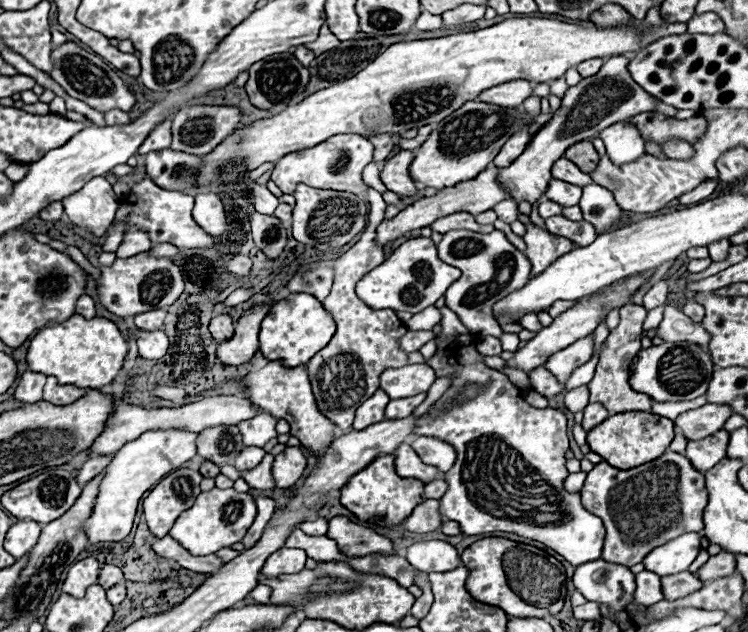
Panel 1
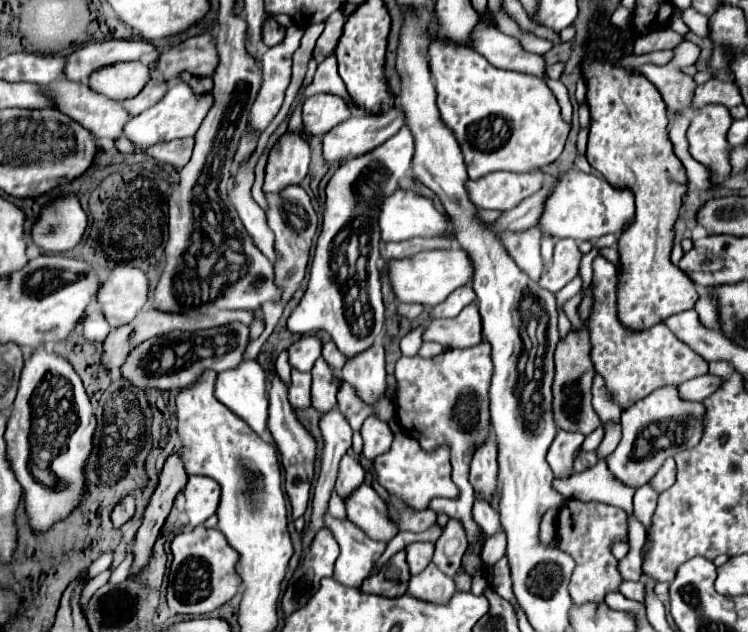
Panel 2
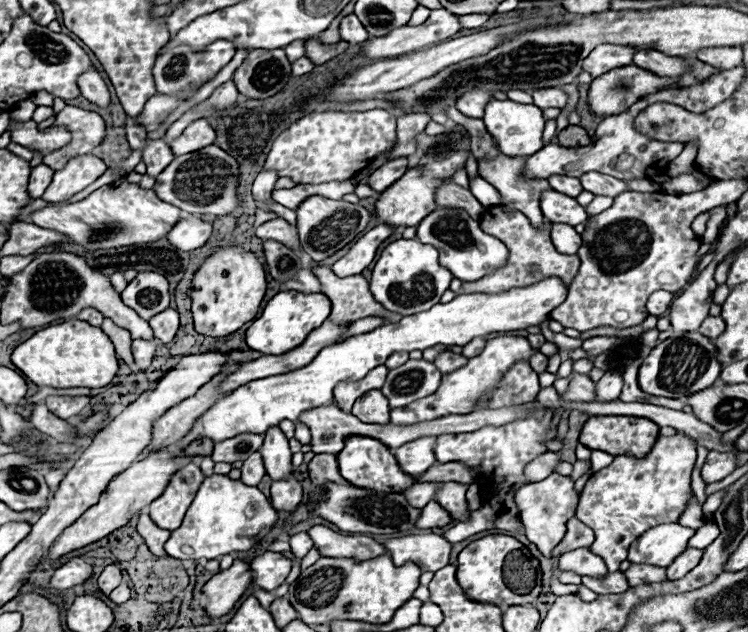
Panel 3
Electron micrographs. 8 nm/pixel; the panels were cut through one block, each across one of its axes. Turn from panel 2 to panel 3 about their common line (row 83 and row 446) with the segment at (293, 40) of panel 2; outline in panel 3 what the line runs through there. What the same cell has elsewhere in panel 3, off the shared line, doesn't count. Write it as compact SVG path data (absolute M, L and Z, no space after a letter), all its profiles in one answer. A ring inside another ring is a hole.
M272 426L264 434L264 444L260 448L264 458L264 466L272 480L286 480L292 476L292 452L288 446L288 438L278 426Z

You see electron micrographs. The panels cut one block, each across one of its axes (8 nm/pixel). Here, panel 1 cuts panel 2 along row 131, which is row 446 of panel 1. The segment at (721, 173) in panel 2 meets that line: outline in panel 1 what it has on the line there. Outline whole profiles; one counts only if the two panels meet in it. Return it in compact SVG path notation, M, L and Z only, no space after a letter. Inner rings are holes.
M718 430L718 434L712 434L710 438L688 442L686 456L696 470L708 472L710 468L714 468L718 462L726 458L728 440L730 440L730 434L726 430Z

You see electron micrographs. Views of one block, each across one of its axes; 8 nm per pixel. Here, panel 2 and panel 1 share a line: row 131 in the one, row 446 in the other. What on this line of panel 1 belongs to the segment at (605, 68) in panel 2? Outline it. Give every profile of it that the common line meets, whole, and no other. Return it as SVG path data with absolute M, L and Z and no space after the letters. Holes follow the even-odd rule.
M622 412L594 426L588 432L588 446L592 452L600 454L602 460L608 462L610 466L620 470L630 470L660 458L662 450L670 446L672 436L674 436L674 424L664 416L658 416L652 412Z

